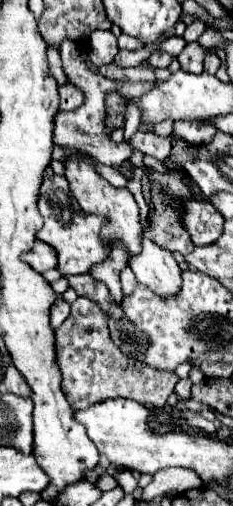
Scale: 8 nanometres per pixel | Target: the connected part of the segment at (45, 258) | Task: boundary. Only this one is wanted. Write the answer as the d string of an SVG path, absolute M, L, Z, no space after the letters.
M34 242L34 248L22 256L24 262L28 262L38 274L44 274L46 270L52 270L58 266L58 256L56 250L46 246L44 242Z

